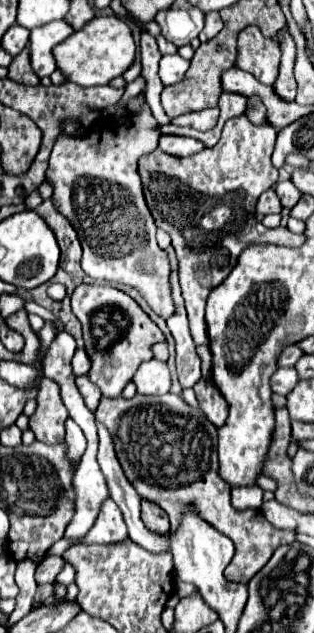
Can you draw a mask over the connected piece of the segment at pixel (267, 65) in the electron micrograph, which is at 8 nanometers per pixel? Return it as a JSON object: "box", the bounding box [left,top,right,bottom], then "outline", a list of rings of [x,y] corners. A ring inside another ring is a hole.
{"box":[238,25,280,85],"outline":[[[250,25],[238,35],[238,67],[252,73],[260,83],[272,85],[278,77],[280,49],[272,39],[262,37],[260,29]]]}

